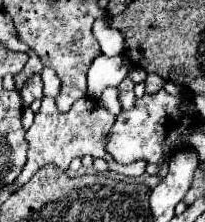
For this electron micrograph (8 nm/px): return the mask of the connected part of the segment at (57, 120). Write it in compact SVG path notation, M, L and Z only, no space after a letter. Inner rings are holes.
M43 97L42 107L36 113L34 125L26 131L26 141L30 145L28 147L28 161L24 165L24 171L16 179L16 183L24 185L34 175L34 171L44 165L54 165L60 171L68 171L70 161L74 157L84 157L84 155L104 157L112 171L124 173L128 177L142 175L142 167L146 167L146 163L138 161L138 163L130 163L130 165L120 165L120 163L114 163L114 159L110 159L110 153L106 151L106 131L110 131L112 125L114 125L114 117L110 113L106 113L104 107L96 99L84 97L84 99L76 101L68 113L60 113L54 98Z

